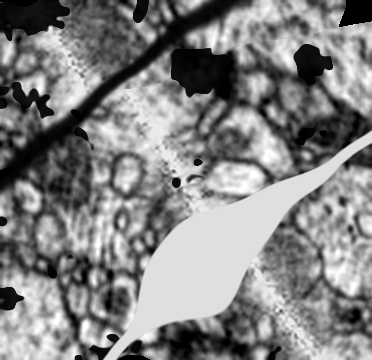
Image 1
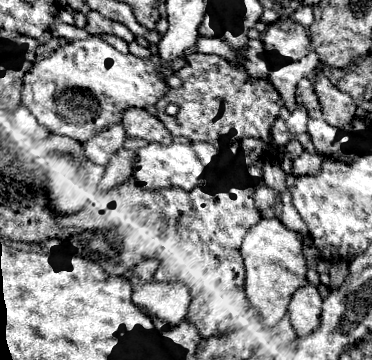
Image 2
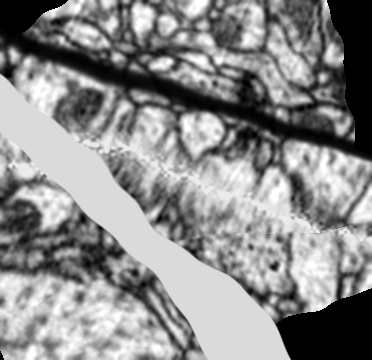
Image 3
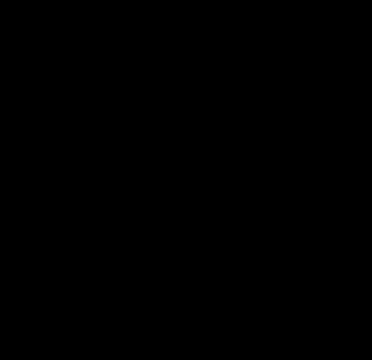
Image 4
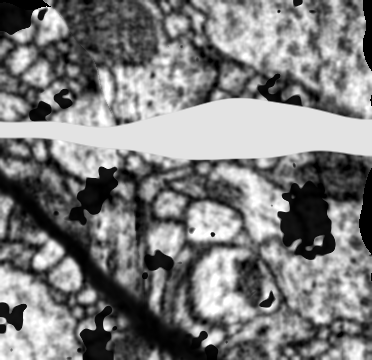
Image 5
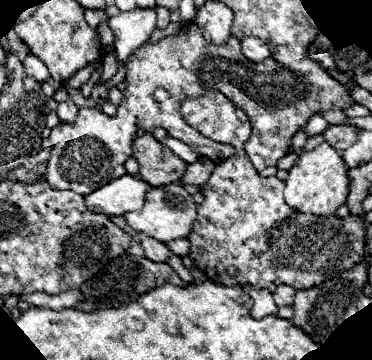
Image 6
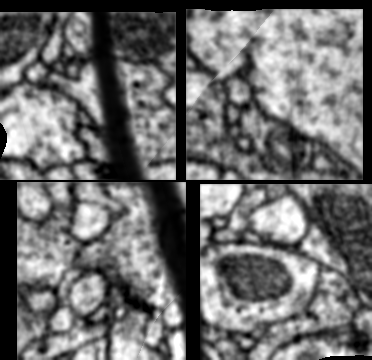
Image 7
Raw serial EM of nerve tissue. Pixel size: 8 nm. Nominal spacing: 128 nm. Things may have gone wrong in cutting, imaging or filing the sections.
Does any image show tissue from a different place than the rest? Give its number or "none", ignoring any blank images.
none

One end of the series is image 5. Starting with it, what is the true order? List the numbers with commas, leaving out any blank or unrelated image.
5, 1, 6, 7, 2, 3

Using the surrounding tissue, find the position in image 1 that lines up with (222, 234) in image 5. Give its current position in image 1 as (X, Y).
(230, 191)

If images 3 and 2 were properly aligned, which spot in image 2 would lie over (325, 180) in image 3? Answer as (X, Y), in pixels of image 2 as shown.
(326, 228)

